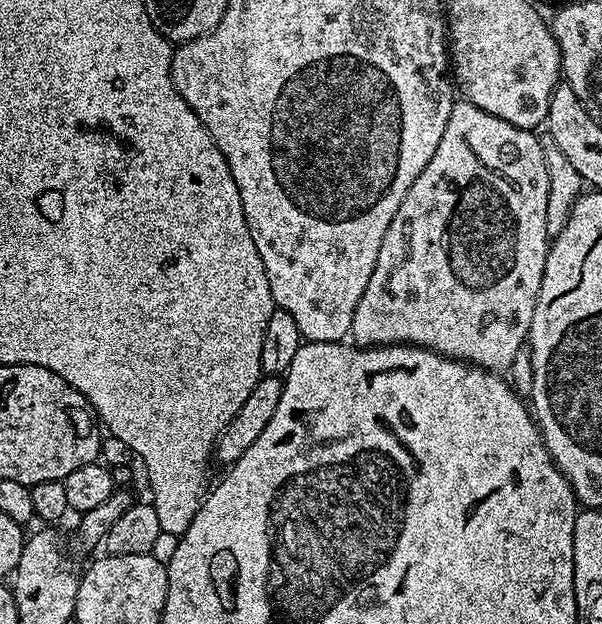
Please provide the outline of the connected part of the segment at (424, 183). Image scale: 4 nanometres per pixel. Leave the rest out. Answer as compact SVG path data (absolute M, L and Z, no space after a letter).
M457 99L450 110L450 118L446 122L446 130L442 130L442 142L438 142L438 150L434 150L434 158L426 162L422 174L414 178L406 198L402 198L402 206L398 206L398 214L394 214L394 222L390 222L390 230L386 230L386 238L382 238L382 250L378 250L378 262L374 262L374 274L370 274L370 282L366 282L366 290L358 302L358 310L354 310L354 322L350 333L357 345L374 348L385 344L414 344L422 338L422 330L418 322L426 320L426 314L420 312L422 304L418 300L432 298L498 298L498 318L522 318L522 328L512 328L512 336L516 344L512 352L516 357L521 355L528 339L530 322L534 318L534 310L538 302L538 294L542 290L542 274L546 270L548 245L550 239L546 232L546 206L548 190L548 168L543 157L541 137L535 131L519 128L502 118L494 118L494 114L486 114L486 110L478 110L468 100Z

